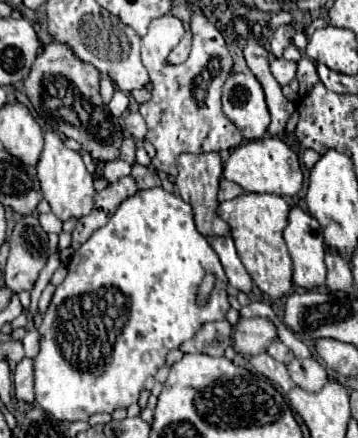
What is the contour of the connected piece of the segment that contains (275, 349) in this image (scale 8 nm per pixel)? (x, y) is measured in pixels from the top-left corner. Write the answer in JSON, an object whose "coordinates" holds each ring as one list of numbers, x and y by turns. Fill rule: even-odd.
{"coordinates":[[279,339,277,341,273,341,271,345,269,345,269,349,267,349,267,353,271,355,271,357,275,357,277,361,281,361,281,363,289,363,295,355,293,355,293,351,287,347,287,345,283,345]]}

